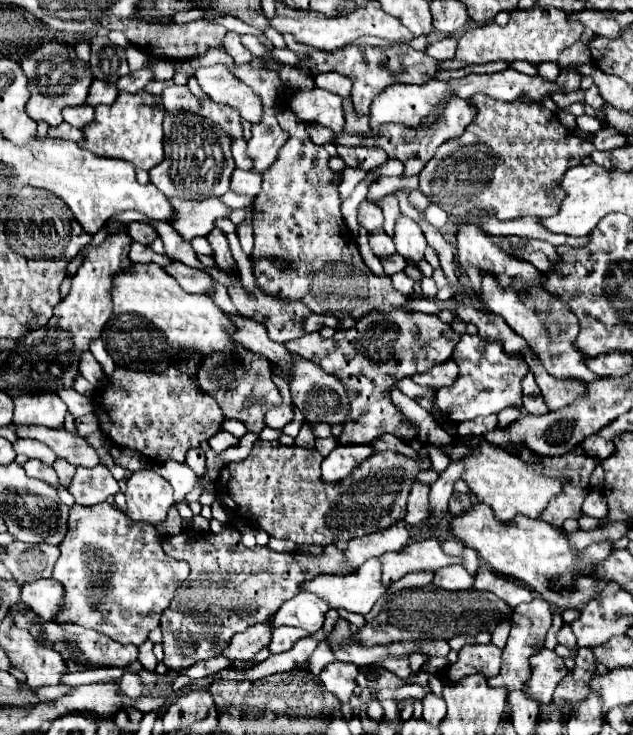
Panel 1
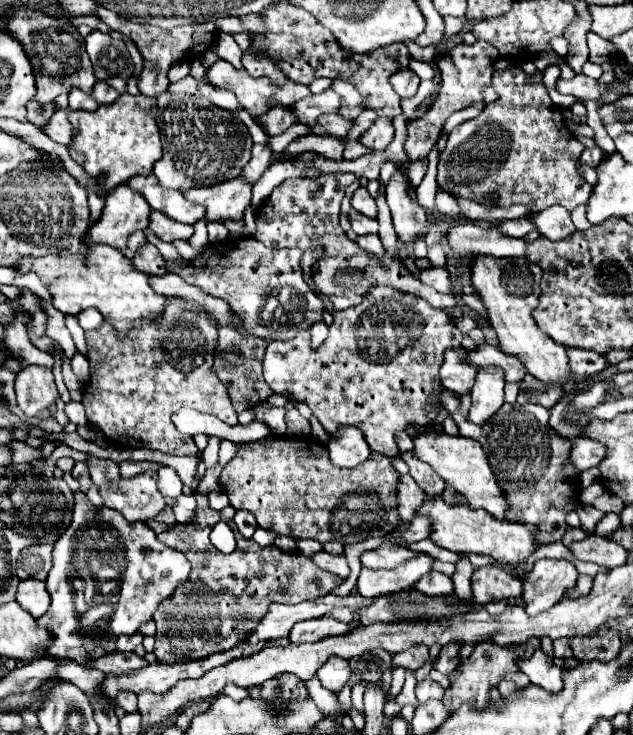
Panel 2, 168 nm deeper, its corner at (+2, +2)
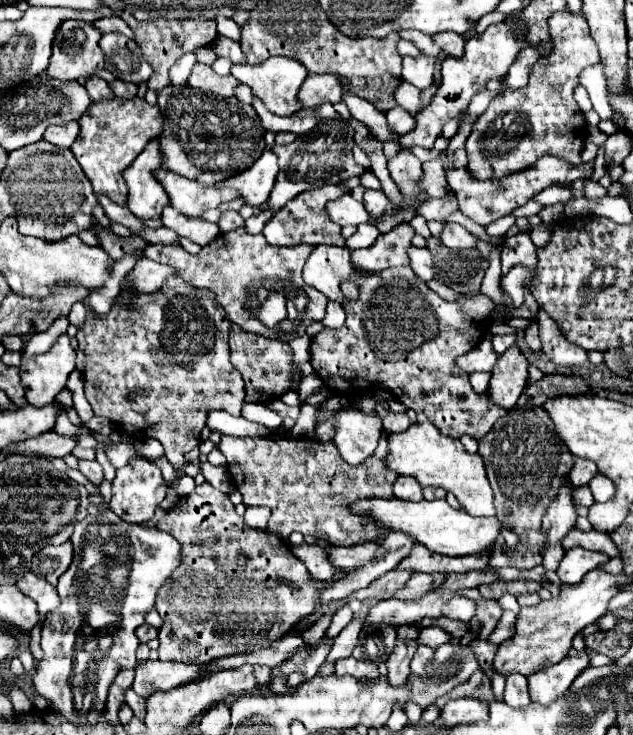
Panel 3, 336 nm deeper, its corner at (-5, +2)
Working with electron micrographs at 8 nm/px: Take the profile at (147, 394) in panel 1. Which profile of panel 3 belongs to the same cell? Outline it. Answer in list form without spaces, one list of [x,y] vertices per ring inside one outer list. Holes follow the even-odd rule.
[[[171,276],[153,294],[123,292],[103,316],[91,310],[87,298],[83,304],[87,318],[77,332],[77,340],[79,348],[85,352],[85,398],[95,416],[109,418],[131,436],[157,438],[165,448],[165,458],[175,470],[185,464],[185,454],[201,444],[199,434],[205,426],[205,414],[225,410],[233,412],[233,416],[241,416],[245,392],[239,370],[229,362],[227,334],[231,322],[211,290],[195,288],[179,276]]]

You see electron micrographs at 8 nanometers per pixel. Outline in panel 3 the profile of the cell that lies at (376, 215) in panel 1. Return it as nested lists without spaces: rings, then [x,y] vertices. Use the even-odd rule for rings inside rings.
[[[365,190],[365,198],[363,198],[363,206],[369,212],[369,216],[373,220],[381,218],[389,208],[391,202],[387,200],[387,196],[383,194],[383,190]]]

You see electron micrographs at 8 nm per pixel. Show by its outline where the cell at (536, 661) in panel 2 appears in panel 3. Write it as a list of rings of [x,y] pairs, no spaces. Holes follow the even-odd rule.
[[[577,652],[575,656],[565,656],[561,662],[547,666],[529,676],[529,696],[537,704],[551,704],[557,700],[573,680],[589,666],[589,656],[585,652]]]

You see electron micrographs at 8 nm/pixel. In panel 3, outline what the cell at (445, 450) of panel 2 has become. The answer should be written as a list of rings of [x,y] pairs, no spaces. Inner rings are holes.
[[[423,422],[411,426],[403,434],[387,434],[389,454],[385,456],[385,466],[399,476],[413,476],[419,484],[431,488],[443,488],[453,492],[461,502],[463,510],[471,516],[493,516],[493,492],[485,476],[483,458],[479,454],[467,454],[463,444],[451,436],[437,430],[435,424]]]

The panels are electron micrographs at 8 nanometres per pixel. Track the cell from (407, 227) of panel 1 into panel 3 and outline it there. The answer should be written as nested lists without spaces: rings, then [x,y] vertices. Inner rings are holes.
[[[401,148],[397,152],[397,156],[389,160],[389,172],[403,196],[421,198],[425,194],[419,186],[419,182],[423,178],[421,162],[415,158],[415,154],[409,152],[409,148]]]

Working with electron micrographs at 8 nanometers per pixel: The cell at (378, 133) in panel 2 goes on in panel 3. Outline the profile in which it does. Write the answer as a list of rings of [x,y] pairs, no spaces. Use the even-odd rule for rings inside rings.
[[[395,106],[387,112],[387,122],[389,122],[389,128],[395,132],[395,134],[405,134],[409,130],[415,128],[415,116],[409,114],[405,108],[401,106]]]

